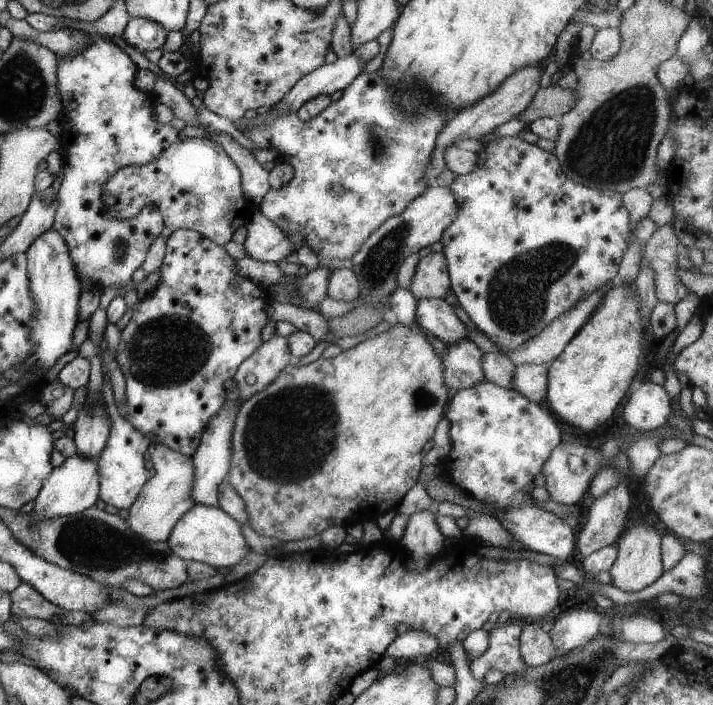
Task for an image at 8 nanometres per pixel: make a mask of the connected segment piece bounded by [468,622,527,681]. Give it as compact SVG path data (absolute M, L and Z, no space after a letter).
M519 624L494 626L489 631L488 647L479 657L468 663L470 673L483 681L487 670L494 668L504 675L521 673L526 664L519 654L519 635L522 627Z

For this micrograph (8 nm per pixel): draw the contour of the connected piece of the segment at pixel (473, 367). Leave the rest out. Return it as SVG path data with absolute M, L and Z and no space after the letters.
M463 339L453 345L447 344L440 359L444 383L451 392L485 382L480 365L482 352L477 345Z

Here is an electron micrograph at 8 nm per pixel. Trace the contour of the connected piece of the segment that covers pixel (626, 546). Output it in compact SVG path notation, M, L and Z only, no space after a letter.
M645 524L625 528L614 544L616 557L608 568L610 584L623 592L634 593L655 582L663 571L660 559L661 539L661 533Z

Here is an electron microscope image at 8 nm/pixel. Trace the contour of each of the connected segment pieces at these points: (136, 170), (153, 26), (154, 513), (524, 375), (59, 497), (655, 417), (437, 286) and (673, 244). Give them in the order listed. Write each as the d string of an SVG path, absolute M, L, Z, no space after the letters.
M208 138L175 140L147 164L117 169L103 185L102 207L118 219L137 214L143 205L154 204L169 232L191 229L217 246L230 240L239 227L251 219L253 208L243 196L239 169L221 145Z
M137 17L128 21L118 40L142 53L161 48L166 35L166 30L160 24Z
M151 443L146 450L150 454L154 474L143 483L124 521L146 541L166 541L176 522L195 504L191 496L194 460L192 456L182 455L161 443Z
M550 363L522 364L514 367L512 388L529 400L541 403L547 390L547 373Z
M73 453L64 458L59 466L52 468L49 476L43 481L41 490L34 498L35 505L30 512L32 514L30 524L63 515L72 515L91 505L97 505L99 503L98 490L98 462L96 458Z
M645 379L624 402L619 416L625 425L649 432L663 426L670 416L670 398L662 386Z
M441 253L421 257L413 274L410 288L416 300L443 299L450 290L447 263Z
M662 224L655 227L642 250L642 257L654 274L656 300L673 306L688 293L688 288L676 276L677 243L672 226Z

